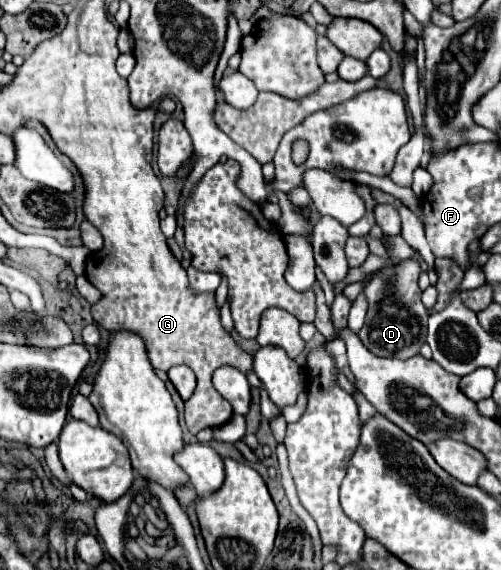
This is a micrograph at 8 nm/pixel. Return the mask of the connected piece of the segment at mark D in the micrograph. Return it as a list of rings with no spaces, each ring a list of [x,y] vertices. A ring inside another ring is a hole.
[[[405,260],[401,266],[387,266],[379,270],[375,278],[367,282],[365,294],[369,300],[369,312],[357,336],[375,356],[407,360],[419,354],[419,348],[425,344],[429,314],[421,302],[421,290],[417,286],[419,274],[419,264],[415,260]]]

